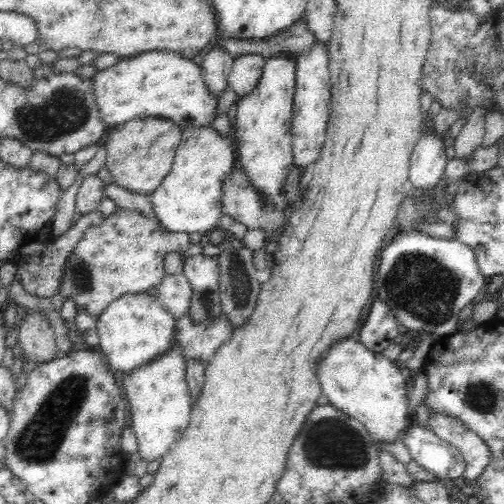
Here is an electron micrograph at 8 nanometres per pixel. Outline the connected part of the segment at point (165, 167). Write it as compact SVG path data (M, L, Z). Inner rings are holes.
M148 117L134 119L119 125L111 131L109 139L105 142L105 149L108 151L106 156L106 169L112 173L115 184L124 188L130 194L140 194L149 196L156 191L162 184L164 178L172 169L176 150L181 143L183 130L178 123L172 122L162 117Z

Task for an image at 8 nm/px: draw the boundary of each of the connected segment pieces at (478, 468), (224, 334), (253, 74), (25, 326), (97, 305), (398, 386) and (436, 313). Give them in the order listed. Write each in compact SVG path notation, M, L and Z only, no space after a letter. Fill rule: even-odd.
M432 413L429 423L434 434L462 453L466 466L461 483L475 485L484 469L490 464L492 453L489 446L464 423L458 419L450 419L448 415Z
M186 314L175 321L175 336L184 358L187 361L200 361L204 365L231 339L232 333L226 315L220 315L217 319L210 319L205 323L192 323L190 315Z
M257 54L242 55L234 60L228 80L235 94L242 97L254 90L264 63L265 58Z
M26 310L26 316L21 317L18 341L21 346L20 356L25 362L35 362L36 366L43 365L56 358L56 335L44 315L34 310Z
M117 206L102 226L86 230L72 251L63 270L60 294L63 299L76 302L77 309L100 316L102 310L120 296L146 293L149 288L158 287L165 277L164 256L168 252L184 255L194 241L195 237L187 233L163 232L157 220Z
M343 337L322 352L314 371L320 394L340 412L361 422L375 442L393 443L396 438L402 439L407 434L404 426L409 422L406 407L411 382L394 361L368 350L352 337Z
M409 230L398 231L384 245L374 280L378 296L406 333L445 337L455 333L460 310L479 296L488 278L482 276L474 251L464 243Z

